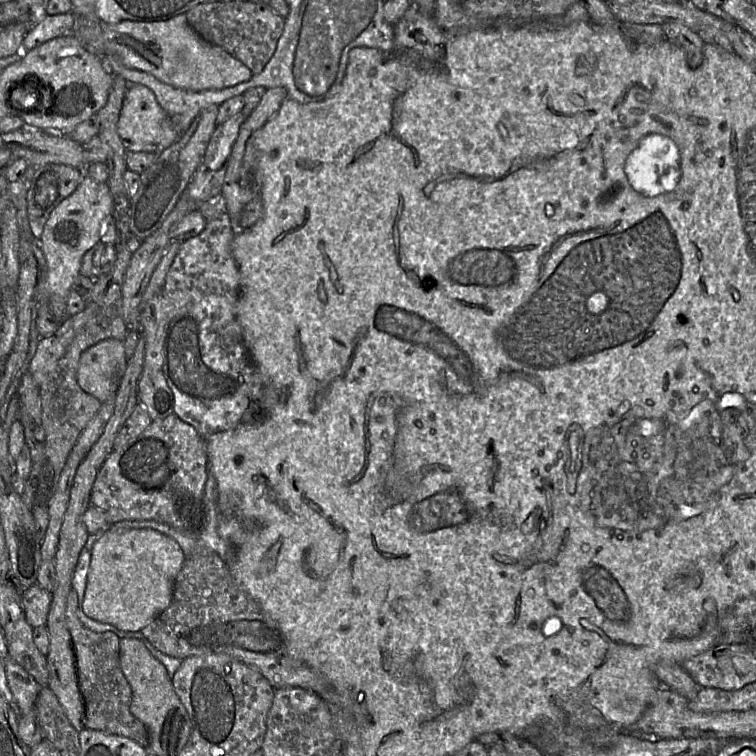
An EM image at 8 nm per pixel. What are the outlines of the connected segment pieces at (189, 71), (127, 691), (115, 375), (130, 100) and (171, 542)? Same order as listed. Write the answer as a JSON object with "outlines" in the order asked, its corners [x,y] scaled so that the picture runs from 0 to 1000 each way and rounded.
{"outlines":[[[[245,17],[214,28],[164,26],[152,32],[138,32],[138,74],[149,71],[171,90],[196,95],[226,114],[254,120],[294,118],[328,107],[333,95],[295,63],[282,60],[262,46],[249,30]]],[[[99,779],[91,783],[87,823],[95,845],[104,909],[111,925],[112,964],[135,967],[177,979],[194,989],[197,971],[193,960],[173,942],[175,911],[159,877],[159,844],[149,836],[123,836],[103,817],[103,792]]],[[[142,447],[107,468],[102,503],[112,519],[135,533],[148,532],[153,526],[167,484],[164,451]]],[[[169,111],[155,175],[165,197],[175,201],[210,202],[225,194],[237,181],[229,160],[212,140],[204,123],[188,111]]],[[[147,693],[120,728],[110,807],[134,824],[146,825],[161,835],[187,835],[214,808],[224,803],[230,771],[247,735],[233,714],[202,700],[152,698]]]]}

